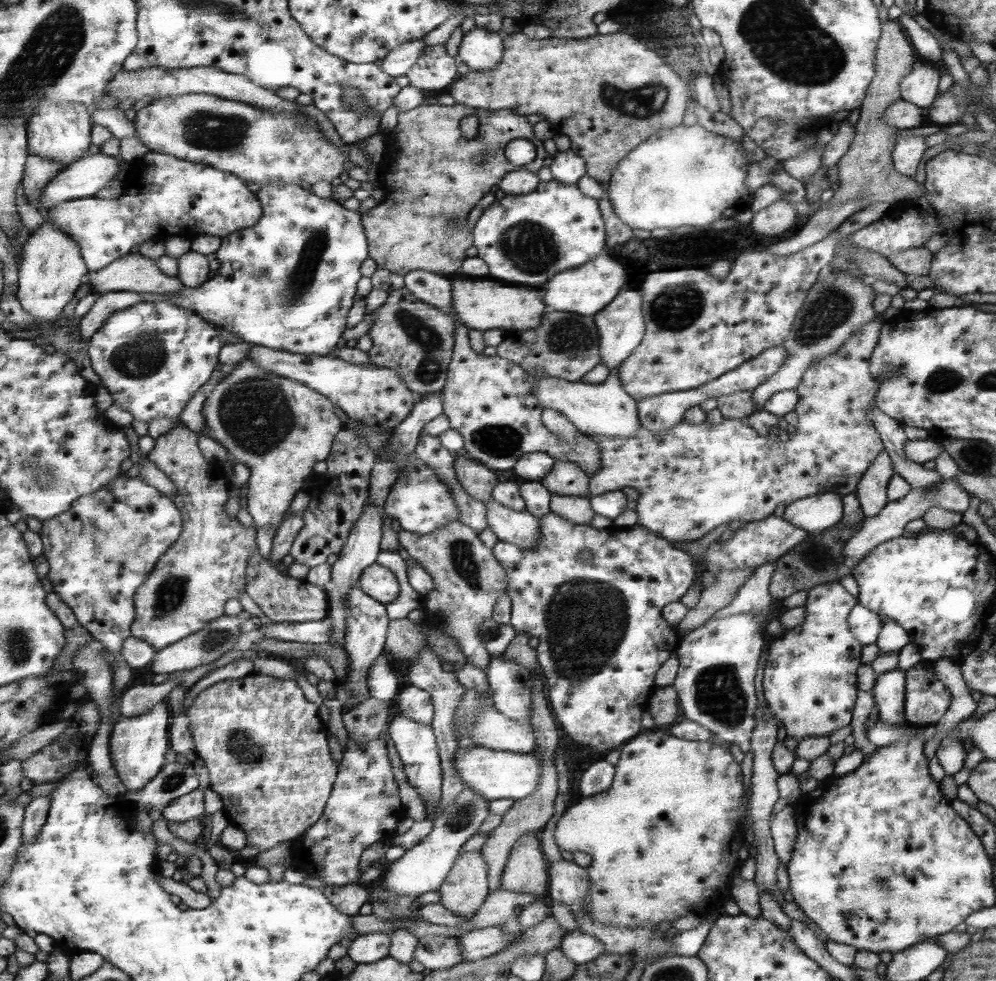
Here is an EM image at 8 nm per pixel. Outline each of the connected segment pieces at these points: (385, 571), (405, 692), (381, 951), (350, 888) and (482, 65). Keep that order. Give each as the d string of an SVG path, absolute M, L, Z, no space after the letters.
M377 563L369 565L363 570L357 585L363 591L363 594L367 594L384 606L393 602L400 594L398 582L391 569Z
M406 684L399 688L395 700L391 702L392 711L401 713L414 721L430 724L433 707L429 697L424 690Z
M365 933L356 935L349 945L347 956L356 964L371 964L388 955L390 938L385 933Z
M347 884L345 886L326 886L324 895L343 914L354 916L358 914L363 903L370 898L367 885Z
M474 27L461 37L458 56L470 71L489 70L500 63L503 49L502 34Z

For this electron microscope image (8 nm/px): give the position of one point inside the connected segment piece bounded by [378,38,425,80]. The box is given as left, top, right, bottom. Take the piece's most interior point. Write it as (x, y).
(398, 61)

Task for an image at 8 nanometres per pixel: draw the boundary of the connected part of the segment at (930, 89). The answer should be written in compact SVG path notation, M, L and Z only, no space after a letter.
M917 57L909 75L899 83L900 98L919 108L930 108L938 96L937 81L942 73L934 63Z

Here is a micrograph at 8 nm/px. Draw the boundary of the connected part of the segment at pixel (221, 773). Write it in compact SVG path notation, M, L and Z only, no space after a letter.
M249 674L243 678L235 680L223 680L216 682L211 686L200 690L199 694L185 706L186 715L189 721L188 730L195 745L197 757L203 761L203 766L209 773L209 789L213 790L222 803L222 810L227 815L229 824L240 829L246 837L246 844L251 845L258 852L267 850L280 842L286 840L295 840L301 834L306 833L308 829L320 817L325 809L329 792L333 789L333 780L335 780L335 762L329 756L329 748L327 748L327 734L325 734L325 726L321 724L321 720L317 718L317 706L307 702L301 689L293 680L283 680L265 676L264 674Z

